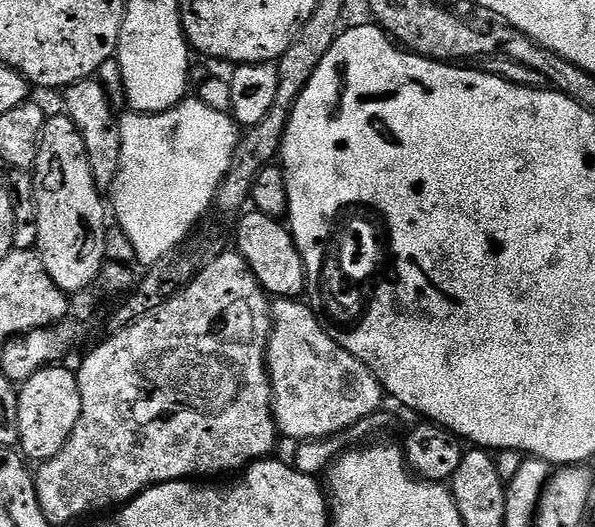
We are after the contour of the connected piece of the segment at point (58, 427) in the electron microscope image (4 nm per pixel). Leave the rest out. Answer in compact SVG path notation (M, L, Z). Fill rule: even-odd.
M66 365L41 367L32 377L21 384L18 392L20 401L20 441L18 447L27 460L45 461L56 457L60 449L72 437L76 421L80 421L80 385L77 374Z

